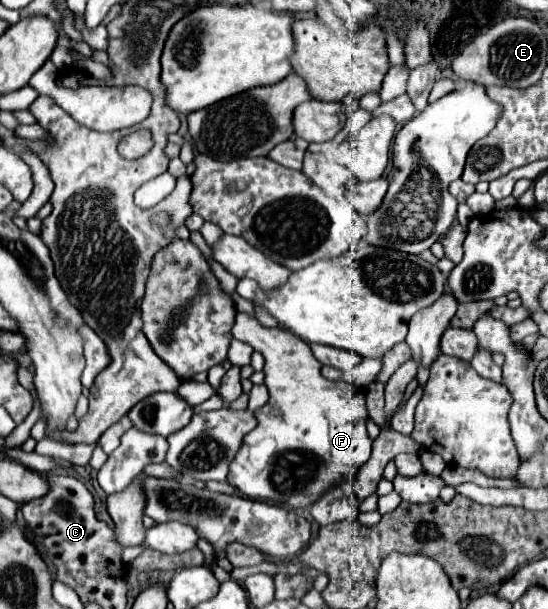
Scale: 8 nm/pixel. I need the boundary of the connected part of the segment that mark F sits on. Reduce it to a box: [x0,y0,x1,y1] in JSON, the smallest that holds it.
[227,313,373,509]

